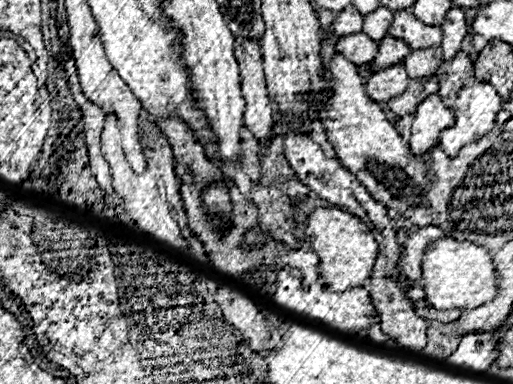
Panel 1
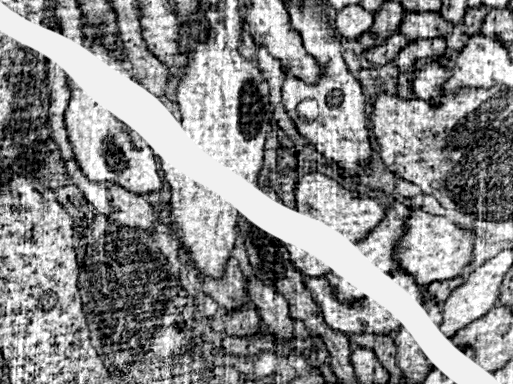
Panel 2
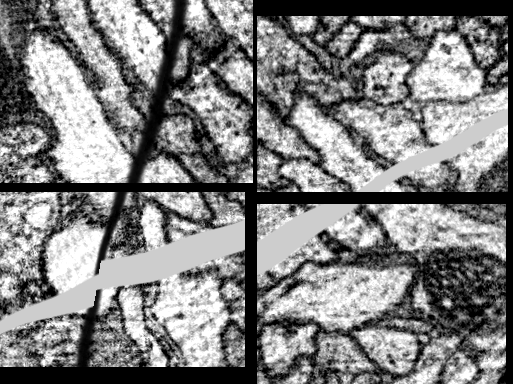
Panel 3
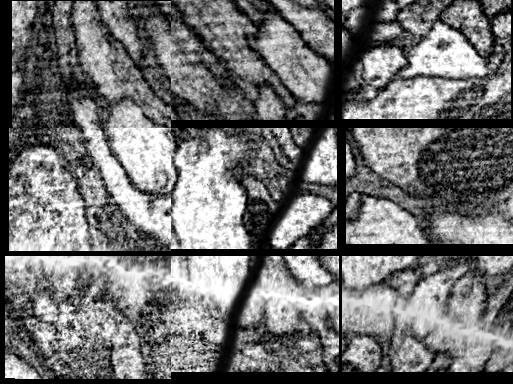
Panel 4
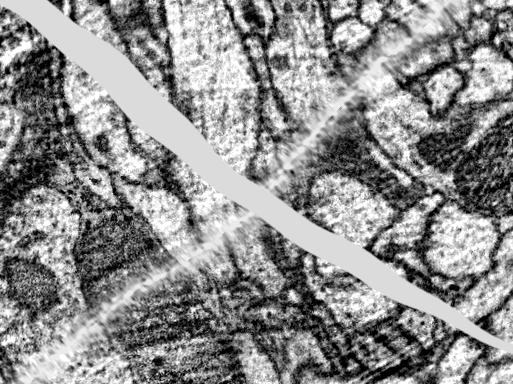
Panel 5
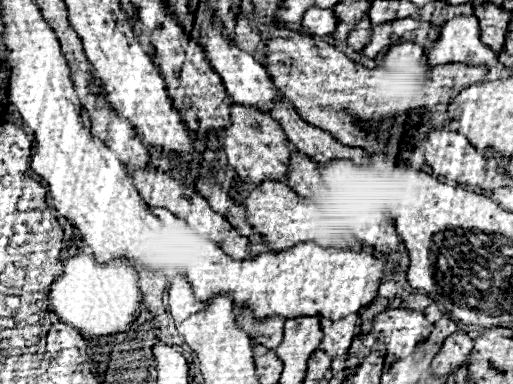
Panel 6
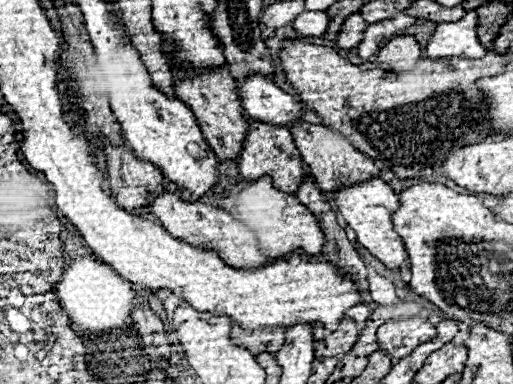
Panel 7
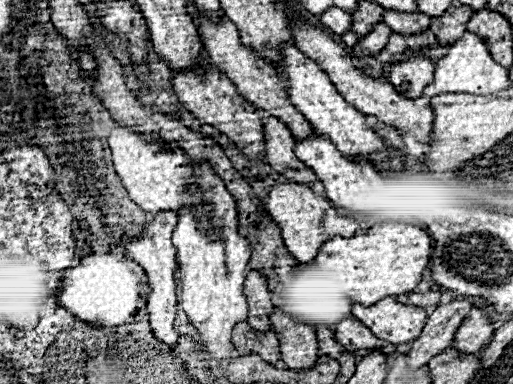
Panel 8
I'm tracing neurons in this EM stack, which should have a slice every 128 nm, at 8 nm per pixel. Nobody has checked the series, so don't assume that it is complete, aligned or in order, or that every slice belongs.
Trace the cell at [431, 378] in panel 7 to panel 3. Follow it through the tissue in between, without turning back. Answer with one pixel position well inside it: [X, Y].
[462, 370]

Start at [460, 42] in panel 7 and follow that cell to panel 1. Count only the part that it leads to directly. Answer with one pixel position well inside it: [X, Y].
[475, 116]

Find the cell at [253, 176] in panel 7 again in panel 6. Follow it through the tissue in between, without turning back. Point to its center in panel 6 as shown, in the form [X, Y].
[256, 145]

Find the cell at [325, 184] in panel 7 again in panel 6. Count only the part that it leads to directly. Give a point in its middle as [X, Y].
[322, 147]

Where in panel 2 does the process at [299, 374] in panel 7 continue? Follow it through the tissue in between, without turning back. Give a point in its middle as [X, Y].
[375, 256]

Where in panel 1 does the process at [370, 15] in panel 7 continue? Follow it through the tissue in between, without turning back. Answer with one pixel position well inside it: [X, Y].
[425, 63]

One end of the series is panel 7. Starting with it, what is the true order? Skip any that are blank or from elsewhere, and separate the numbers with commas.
7, 6, 3, 8, 4, 2, 5, 1

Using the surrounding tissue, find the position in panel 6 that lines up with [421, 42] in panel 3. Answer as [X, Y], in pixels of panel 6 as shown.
[438, 35]

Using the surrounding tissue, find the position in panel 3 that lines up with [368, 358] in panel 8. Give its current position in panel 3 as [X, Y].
[358, 380]

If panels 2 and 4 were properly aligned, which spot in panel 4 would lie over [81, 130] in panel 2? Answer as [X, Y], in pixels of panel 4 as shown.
[108, 115]

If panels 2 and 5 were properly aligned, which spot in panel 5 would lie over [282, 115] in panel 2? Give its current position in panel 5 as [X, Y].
[275, 121]

